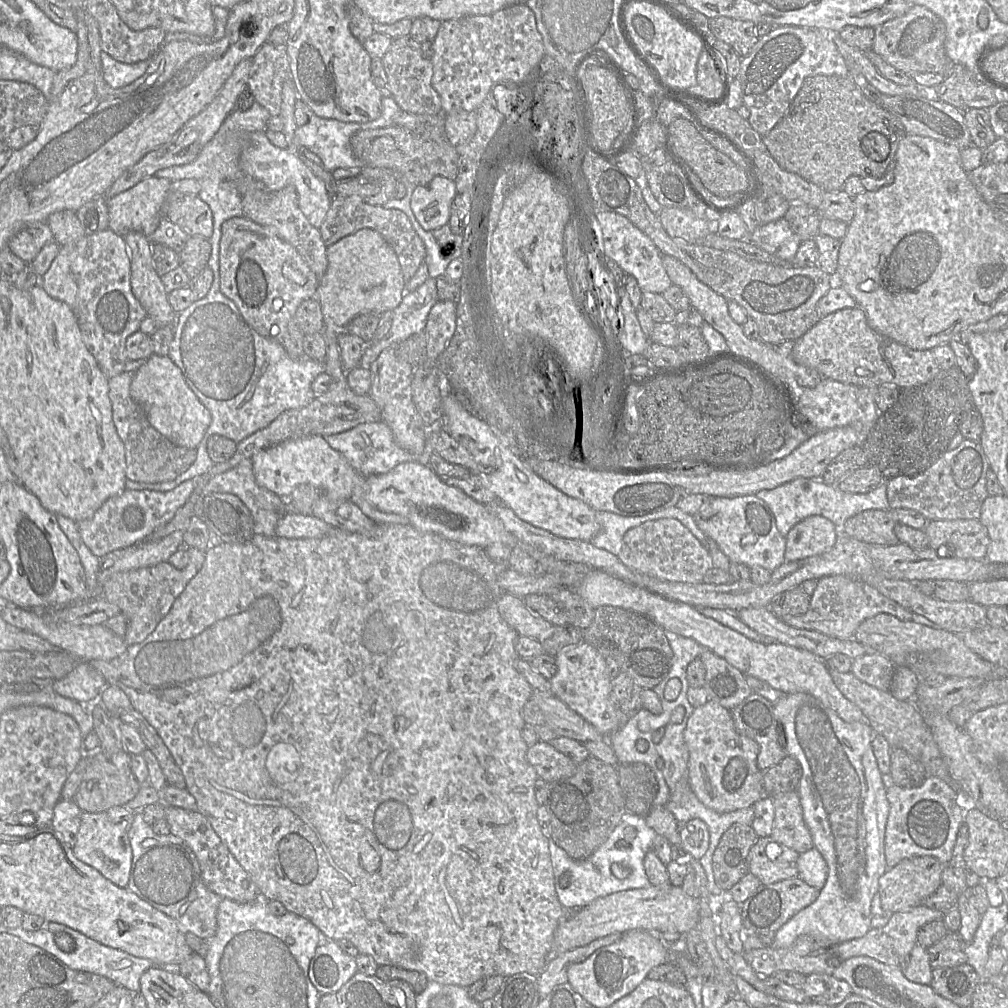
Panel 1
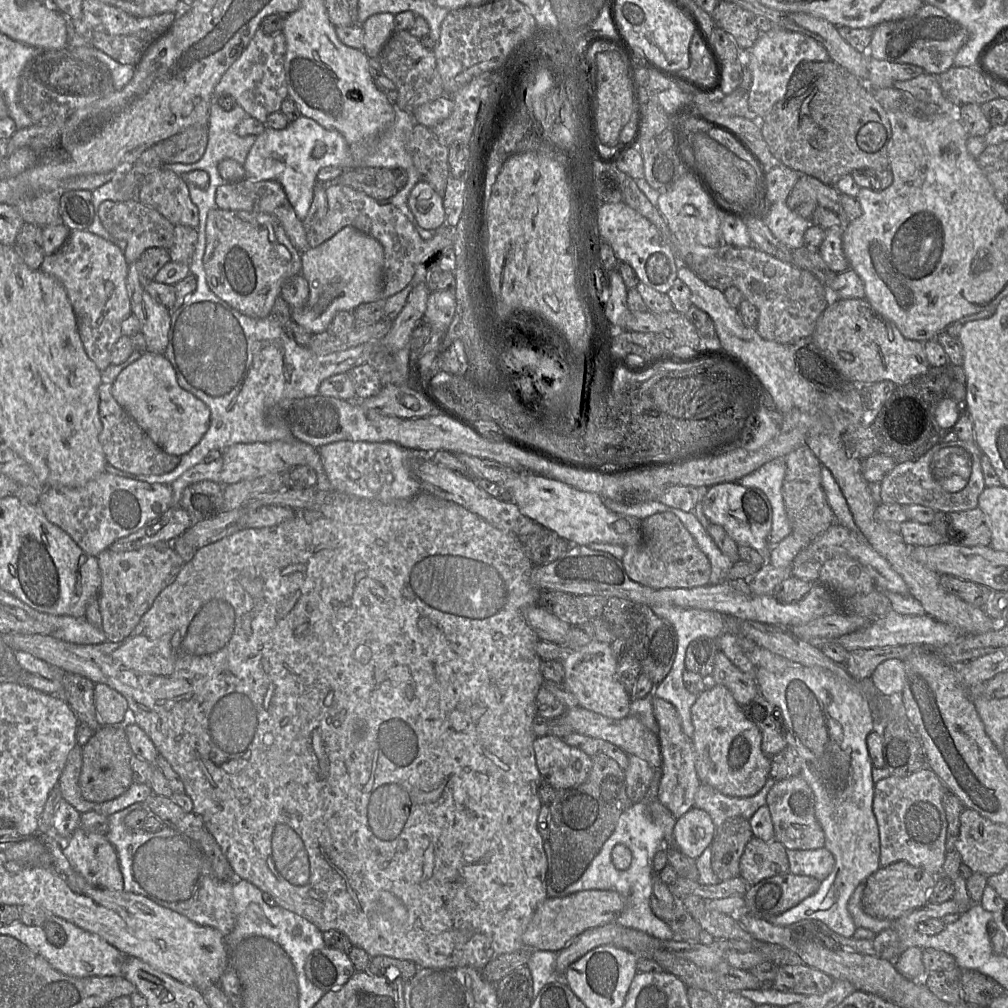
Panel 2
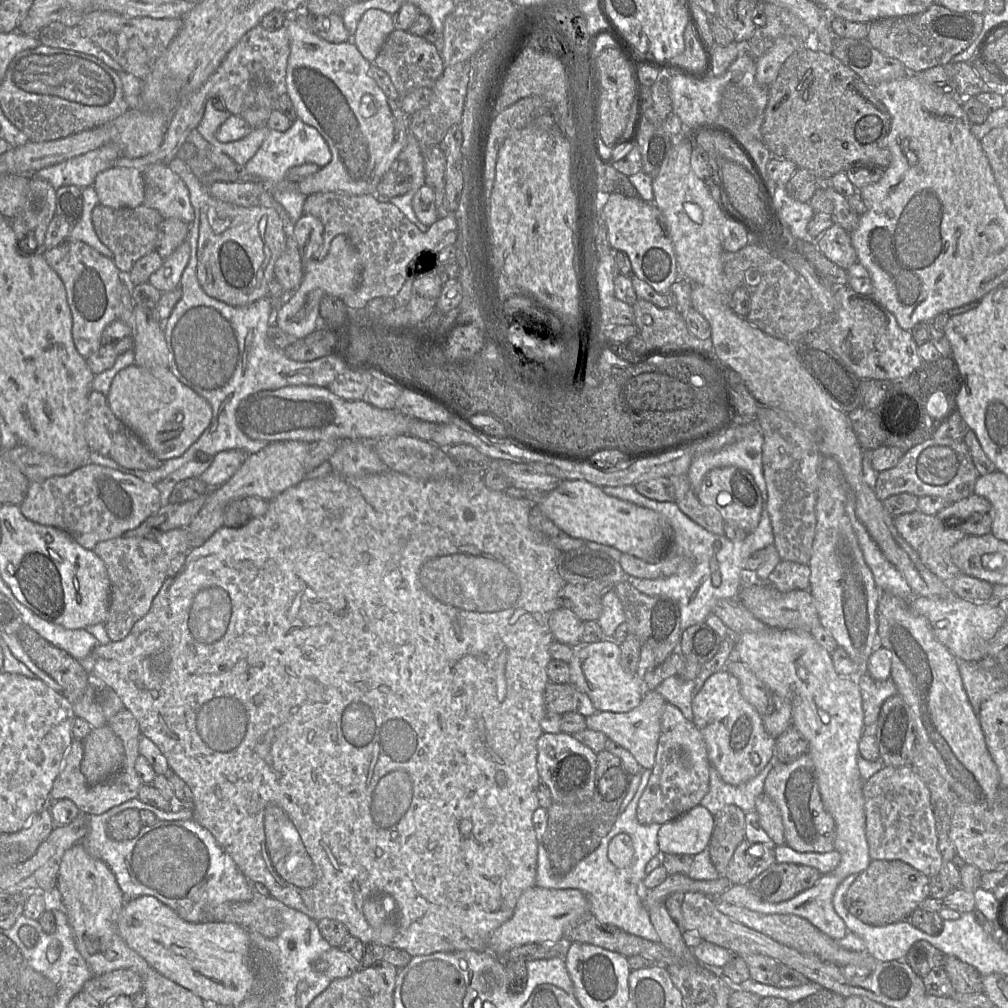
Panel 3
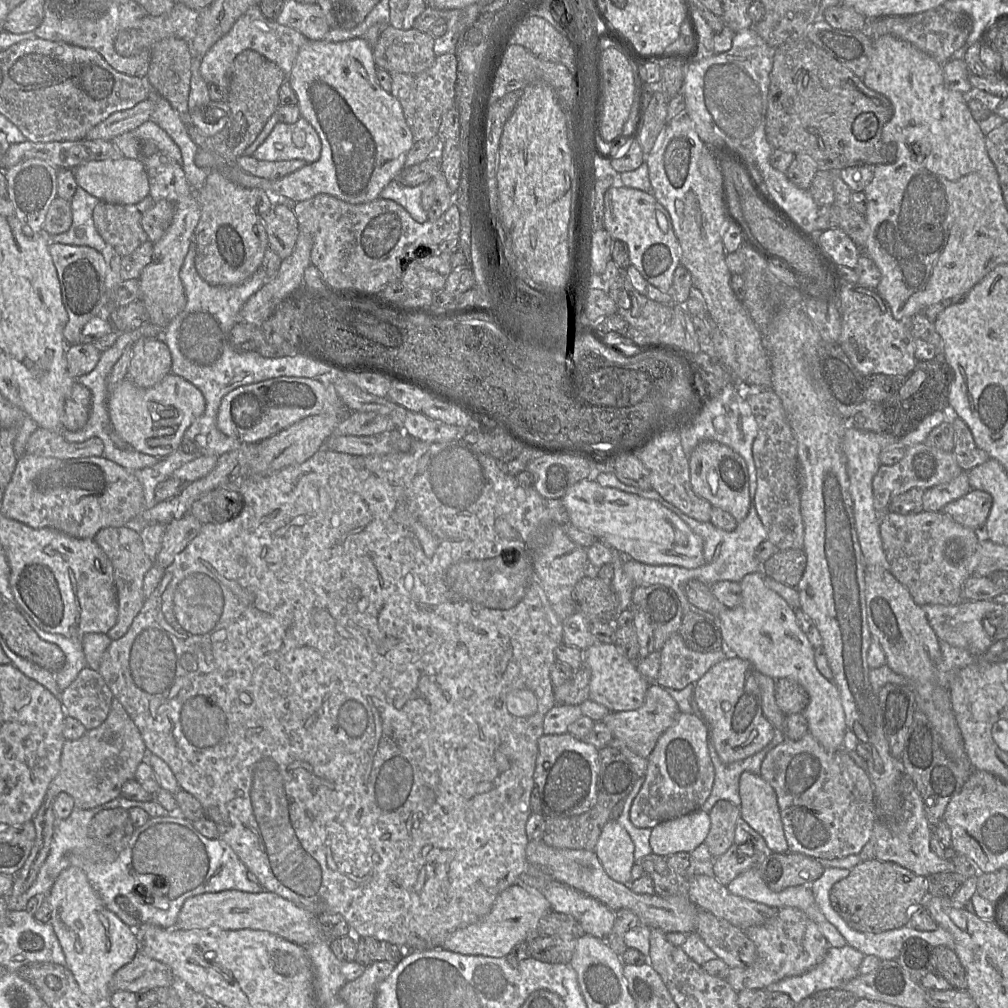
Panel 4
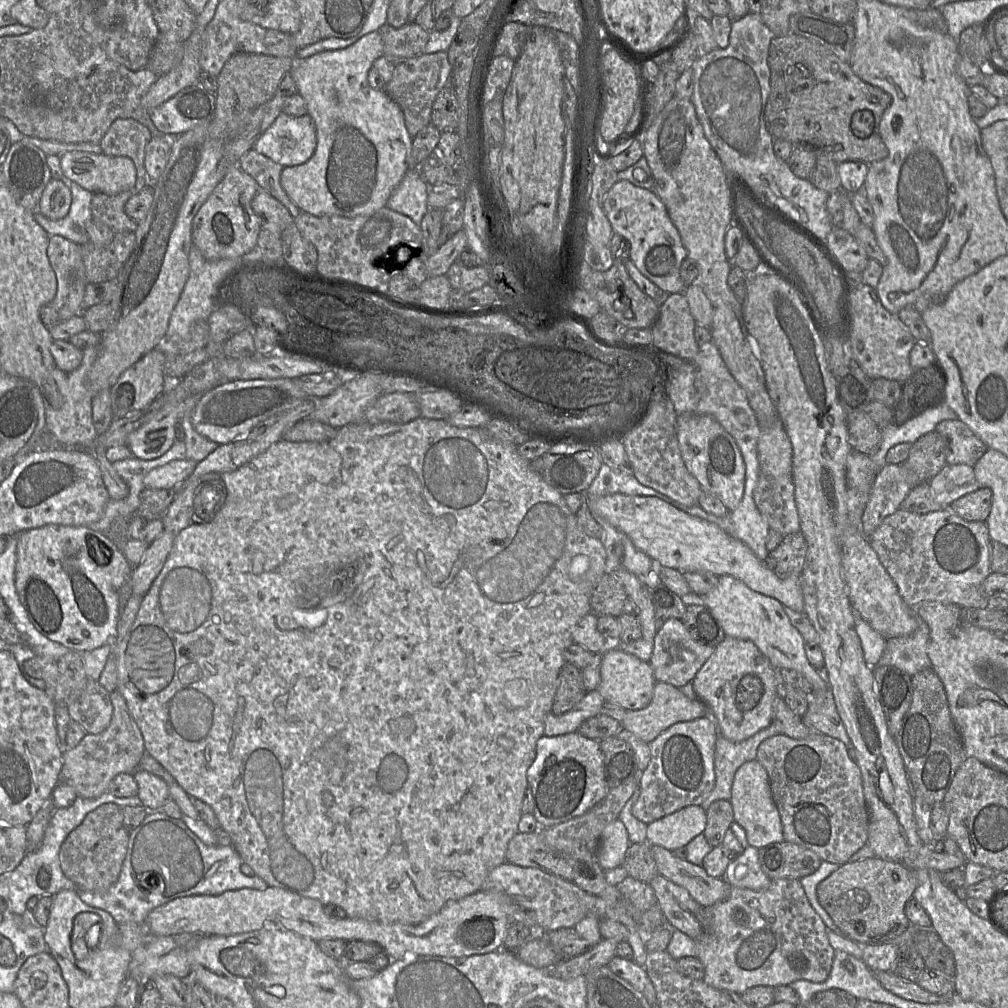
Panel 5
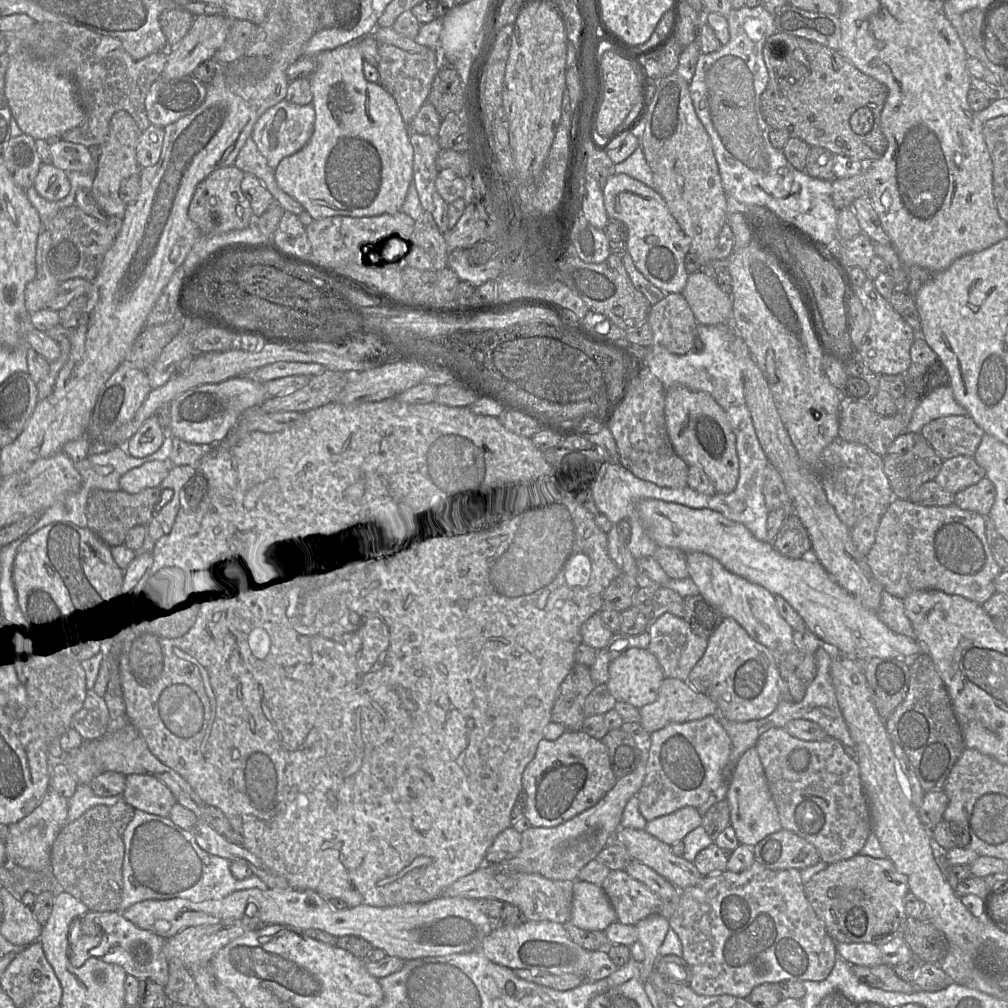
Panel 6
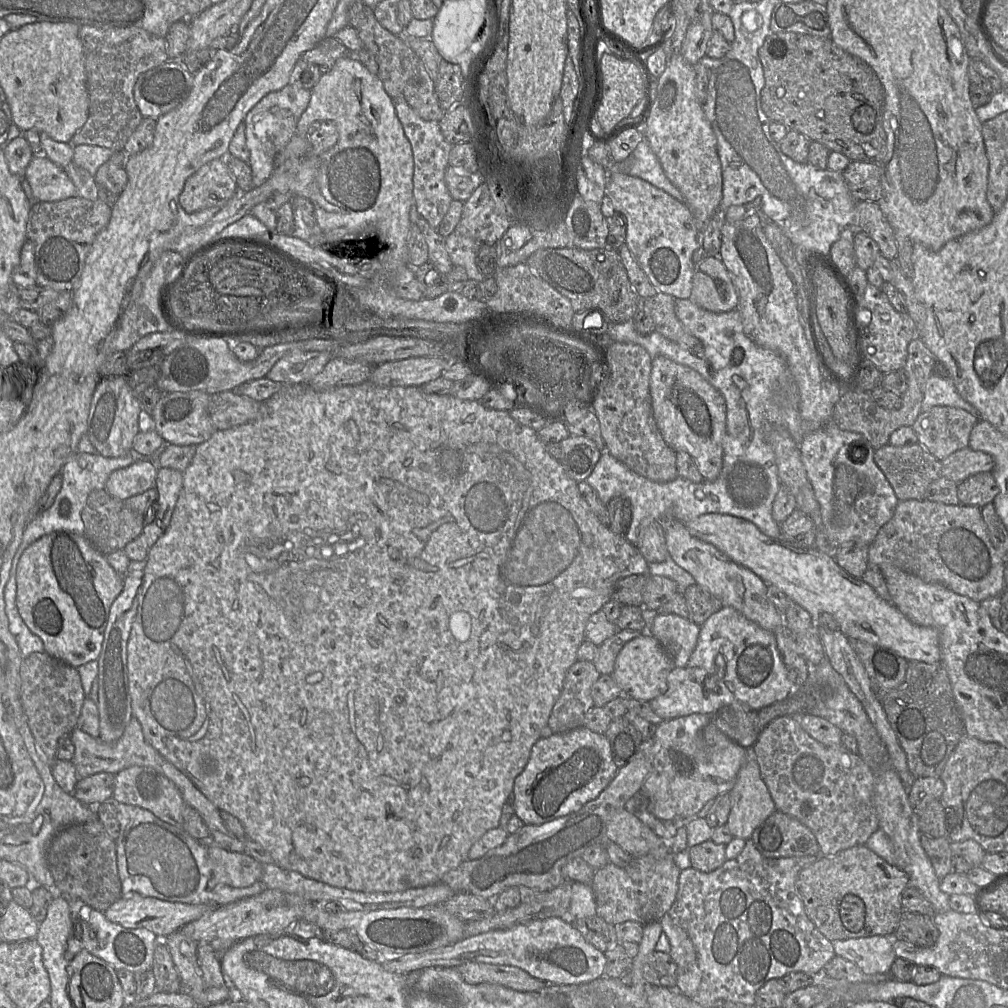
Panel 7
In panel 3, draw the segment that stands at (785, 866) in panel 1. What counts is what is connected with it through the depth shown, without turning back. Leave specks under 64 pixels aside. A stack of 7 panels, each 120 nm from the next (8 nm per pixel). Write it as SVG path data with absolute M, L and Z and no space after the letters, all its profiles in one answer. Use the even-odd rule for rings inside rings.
M743 840L735 849L724 875L732 884L748 885L757 875L776 862L775 844Z

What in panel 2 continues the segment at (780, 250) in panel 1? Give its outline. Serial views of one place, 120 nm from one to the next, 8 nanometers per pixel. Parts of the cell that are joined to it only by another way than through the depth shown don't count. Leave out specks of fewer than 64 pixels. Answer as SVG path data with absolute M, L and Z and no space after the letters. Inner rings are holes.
M786 201L771 203L770 209L762 216L765 224L780 242L791 249L804 246L804 233L811 225L811 220L792 211Z

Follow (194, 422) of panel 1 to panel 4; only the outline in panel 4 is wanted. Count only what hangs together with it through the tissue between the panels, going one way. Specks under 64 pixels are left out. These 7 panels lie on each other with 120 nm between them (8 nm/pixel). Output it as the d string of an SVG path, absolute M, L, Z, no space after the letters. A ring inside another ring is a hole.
M171 372L150 388L140 388L129 378L123 379L108 397L110 422L114 432L138 453L164 459L176 451L185 431L205 411L201 391L184 378Z

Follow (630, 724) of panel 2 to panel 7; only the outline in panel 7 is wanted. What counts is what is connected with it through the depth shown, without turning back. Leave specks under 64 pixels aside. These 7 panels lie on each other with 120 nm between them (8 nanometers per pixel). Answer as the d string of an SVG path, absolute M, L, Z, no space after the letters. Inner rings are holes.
M675 667L667 677L666 692L649 702L664 721L693 713L713 715L723 707L723 695L705 690L693 678L692 670Z

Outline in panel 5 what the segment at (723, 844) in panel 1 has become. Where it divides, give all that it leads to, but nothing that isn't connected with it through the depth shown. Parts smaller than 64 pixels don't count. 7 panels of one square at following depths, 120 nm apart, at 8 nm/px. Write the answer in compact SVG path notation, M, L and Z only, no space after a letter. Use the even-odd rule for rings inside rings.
M728 800L714 801L706 811L706 827L703 832L712 848L720 846L728 828L734 821L733 807Z

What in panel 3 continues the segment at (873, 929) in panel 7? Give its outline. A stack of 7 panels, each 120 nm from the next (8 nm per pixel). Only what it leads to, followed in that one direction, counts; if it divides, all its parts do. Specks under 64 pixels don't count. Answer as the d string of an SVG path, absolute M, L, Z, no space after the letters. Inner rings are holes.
M871 860L868 867L858 874L848 888L844 905L846 909L861 922L871 926L885 926L909 919L911 913L928 896L929 877L900 860Z

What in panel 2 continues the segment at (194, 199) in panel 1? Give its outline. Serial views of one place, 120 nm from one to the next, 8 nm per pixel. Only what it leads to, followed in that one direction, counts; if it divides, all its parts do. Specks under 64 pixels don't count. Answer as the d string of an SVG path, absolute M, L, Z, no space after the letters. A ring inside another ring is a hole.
M157 168L144 173L137 199L142 204L157 210L174 225L186 225L196 229L199 225L198 207L191 200L187 183L176 172Z

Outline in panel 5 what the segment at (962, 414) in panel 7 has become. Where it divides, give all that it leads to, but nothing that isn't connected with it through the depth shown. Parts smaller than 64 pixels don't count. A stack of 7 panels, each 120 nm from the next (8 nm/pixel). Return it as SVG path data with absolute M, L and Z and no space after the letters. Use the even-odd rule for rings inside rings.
M960 419L943 420L935 431L946 439L947 464L974 467L987 451L987 445Z

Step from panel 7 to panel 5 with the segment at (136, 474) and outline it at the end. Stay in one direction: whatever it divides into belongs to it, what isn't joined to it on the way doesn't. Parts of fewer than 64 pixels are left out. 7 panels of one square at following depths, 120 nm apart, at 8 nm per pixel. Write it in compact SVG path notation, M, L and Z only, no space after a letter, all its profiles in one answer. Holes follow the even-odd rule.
M174 460L163 466L152 469L143 480L146 488L174 489L193 473L197 466L193 460Z

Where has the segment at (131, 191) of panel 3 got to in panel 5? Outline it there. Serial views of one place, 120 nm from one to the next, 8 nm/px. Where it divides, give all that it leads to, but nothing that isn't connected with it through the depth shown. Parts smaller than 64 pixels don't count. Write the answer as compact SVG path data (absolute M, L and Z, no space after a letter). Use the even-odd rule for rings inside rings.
M73 151L59 158L63 174L93 194L116 195L136 184L136 167L127 157Z

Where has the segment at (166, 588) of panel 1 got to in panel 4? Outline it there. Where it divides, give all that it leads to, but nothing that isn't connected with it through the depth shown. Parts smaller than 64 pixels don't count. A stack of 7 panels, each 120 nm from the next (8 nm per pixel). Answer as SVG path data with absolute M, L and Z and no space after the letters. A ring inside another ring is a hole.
M133 525L108 527L100 530L94 538L111 561L114 570L118 600L118 620L107 633L112 641L123 637L127 633L134 618L142 609L146 600L143 596L144 577L154 566L154 561L144 551L140 530L137 528Z

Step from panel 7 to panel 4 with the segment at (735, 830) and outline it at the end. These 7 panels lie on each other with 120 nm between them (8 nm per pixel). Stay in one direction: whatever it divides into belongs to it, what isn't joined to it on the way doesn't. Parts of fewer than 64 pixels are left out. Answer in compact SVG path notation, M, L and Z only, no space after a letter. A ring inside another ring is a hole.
M745 771L739 777L739 796L740 818L762 836L771 852L788 852L773 788L760 775Z

